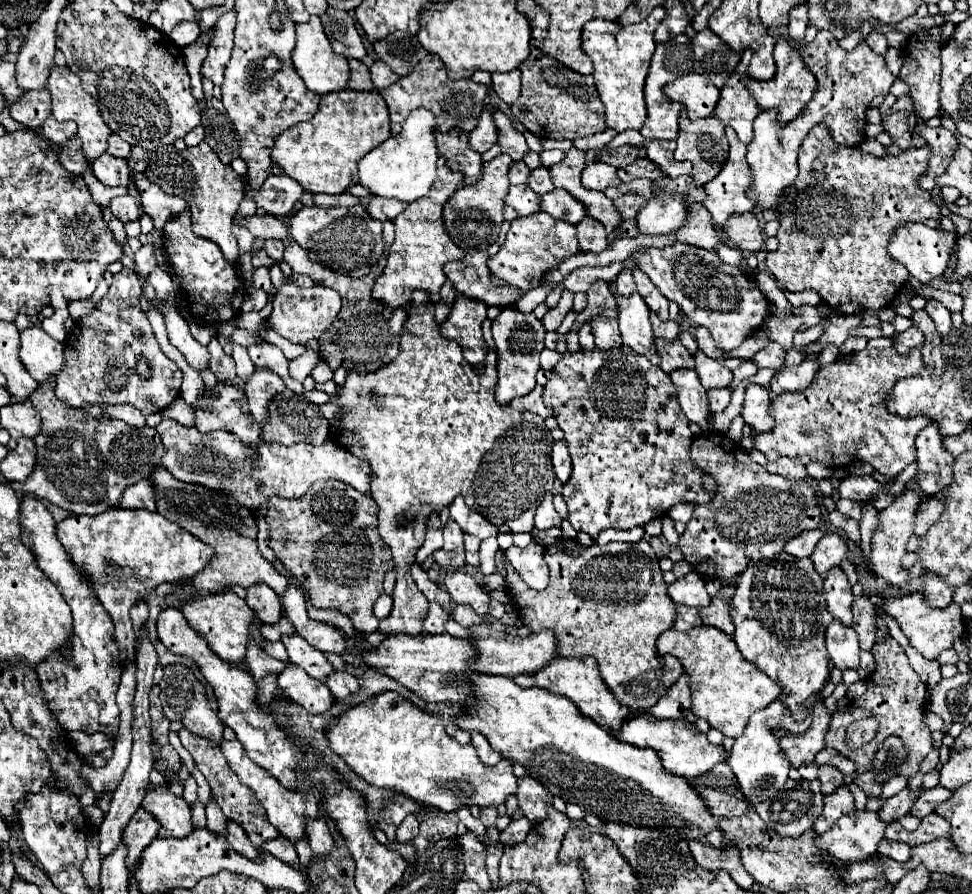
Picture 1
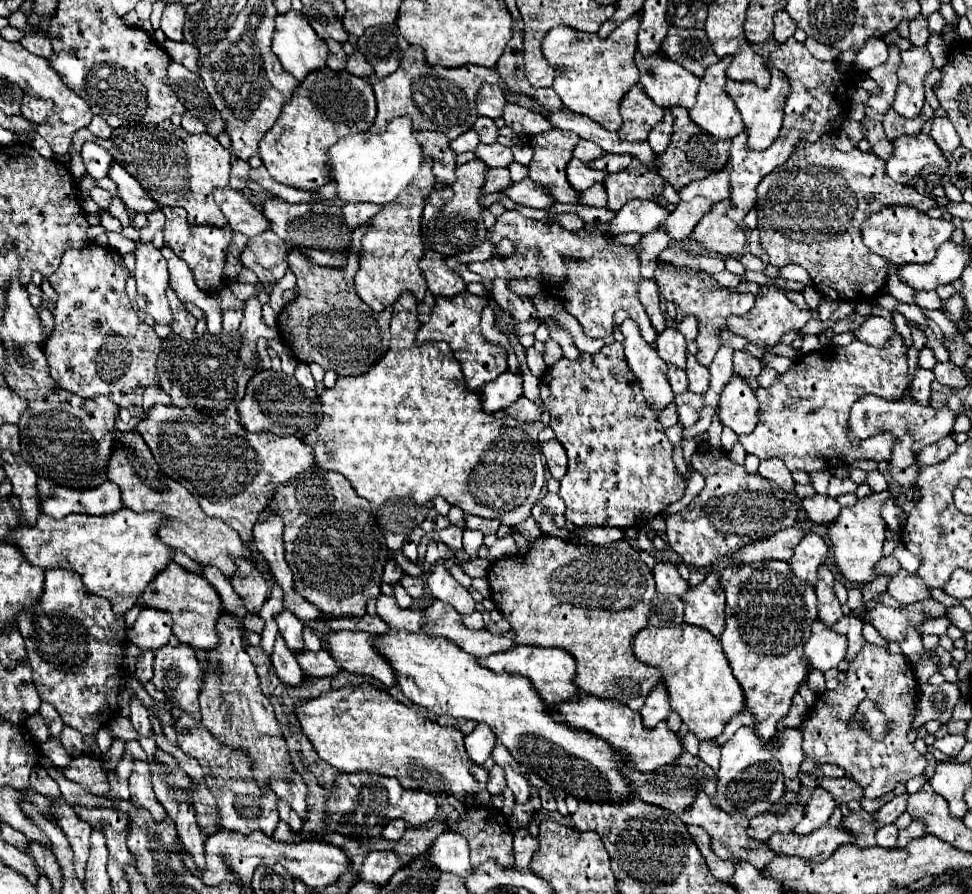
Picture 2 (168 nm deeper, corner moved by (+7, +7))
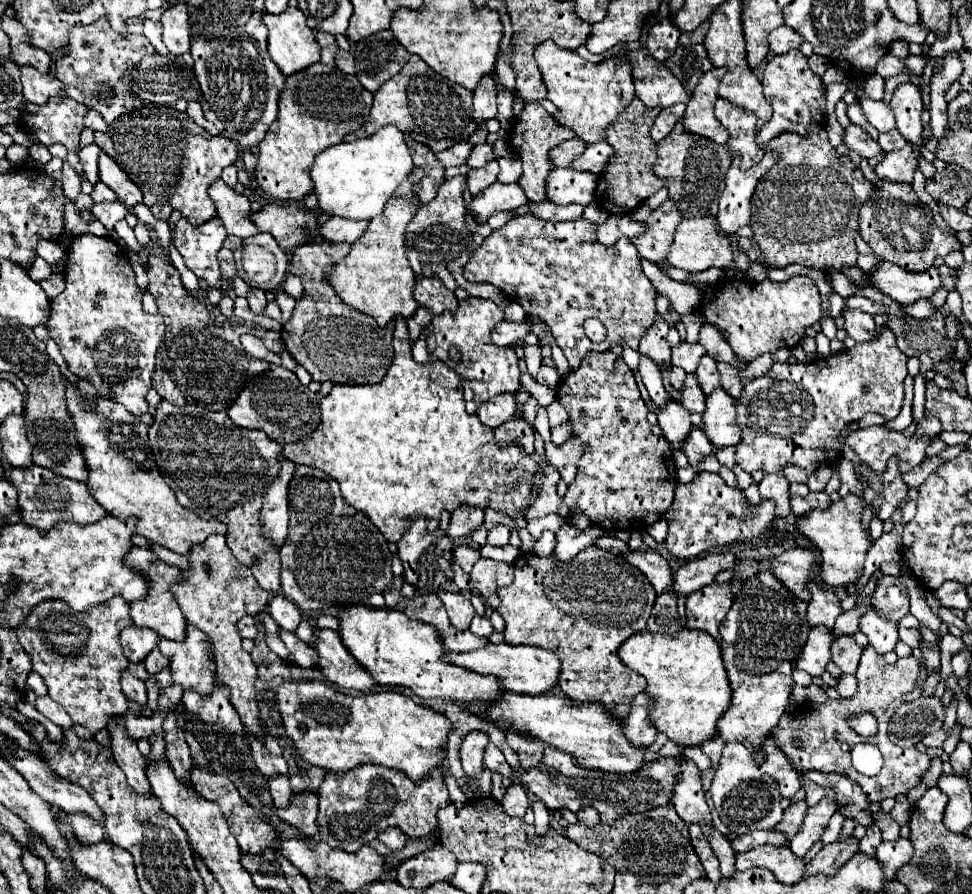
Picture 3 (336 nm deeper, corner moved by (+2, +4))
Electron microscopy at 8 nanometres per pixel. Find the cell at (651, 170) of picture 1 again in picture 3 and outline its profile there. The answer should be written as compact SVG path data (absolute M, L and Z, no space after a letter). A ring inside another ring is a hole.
M599 141L599 143L587 145L585 153L581 153L581 157L577 157L577 161L573 161L571 167L577 171L589 171L589 173L601 175L611 155L613 155L613 147L609 147L609 143L605 141Z

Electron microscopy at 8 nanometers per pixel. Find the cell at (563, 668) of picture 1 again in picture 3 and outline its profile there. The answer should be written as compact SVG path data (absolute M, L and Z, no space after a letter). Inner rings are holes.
M489 643L485 649L477 649L469 653L445 651L445 661L451 661L451 665L459 665L481 675L493 675L497 677L497 681L505 691L515 691L525 695L541 695L557 687L557 675L561 671L561 661L551 651L545 651L541 647L509 645L509 643L499 643L499 645Z

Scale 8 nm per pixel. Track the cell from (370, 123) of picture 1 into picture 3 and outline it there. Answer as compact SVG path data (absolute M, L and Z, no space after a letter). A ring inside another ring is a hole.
M321 61L287 75L285 89L281 89L279 97L279 115L259 143L257 167L253 173L259 187L277 201L299 201L309 195L313 191L313 181L309 177L313 157L341 143L347 133L359 129L369 115L371 103L373 95L355 75L341 73L337 67L329 67Z

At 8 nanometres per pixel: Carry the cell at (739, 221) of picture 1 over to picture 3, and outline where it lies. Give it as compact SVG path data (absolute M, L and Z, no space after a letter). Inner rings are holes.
M699 217L699 219L683 219L677 227L677 233L673 235L671 251L665 259L671 267L683 269L683 271L705 271L709 267L719 269L731 269L733 267L733 253L731 245L727 241L727 235L719 231L715 217Z

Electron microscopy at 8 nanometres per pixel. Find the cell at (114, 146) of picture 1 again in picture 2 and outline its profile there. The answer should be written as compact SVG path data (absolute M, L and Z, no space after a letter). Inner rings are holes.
M94 116L94 118L92 118L92 122L88 124L88 130L90 130L94 136L98 136L98 138L110 138L110 134L112 134L112 128L110 128L108 122L104 122L104 118L100 118L100 116Z

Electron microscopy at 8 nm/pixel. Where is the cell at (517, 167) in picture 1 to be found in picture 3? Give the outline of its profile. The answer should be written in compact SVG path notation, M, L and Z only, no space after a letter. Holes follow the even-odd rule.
M483 143L483 145L475 145L475 147L471 149L471 155L469 155L469 159L467 159L467 165L469 165L469 167L481 167L481 165L489 163L491 159L495 159L495 157L493 157L493 151L491 151L491 145Z

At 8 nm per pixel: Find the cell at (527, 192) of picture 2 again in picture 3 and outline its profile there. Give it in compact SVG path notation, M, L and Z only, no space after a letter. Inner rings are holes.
M493 183L489 189L483 189L477 197L473 197L473 201L467 205L467 211L477 223L487 223L493 213L511 211L521 205L527 205L527 197L517 183Z

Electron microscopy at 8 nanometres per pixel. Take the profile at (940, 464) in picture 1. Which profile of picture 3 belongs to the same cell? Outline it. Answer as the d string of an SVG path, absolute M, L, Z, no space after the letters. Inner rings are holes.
M895 457L887 461L887 469L881 477L881 485L883 485L883 491L881 491L881 505L877 509L877 517L881 521L887 521L891 519L893 511L901 505L901 501L907 497L907 487L901 479Z

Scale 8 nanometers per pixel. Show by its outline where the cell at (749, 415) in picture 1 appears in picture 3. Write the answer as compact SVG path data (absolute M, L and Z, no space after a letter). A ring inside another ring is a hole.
M721 387L707 397L701 431L717 449L737 445L741 441L741 429L737 429L735 421L735 407L737 401L729 397Z

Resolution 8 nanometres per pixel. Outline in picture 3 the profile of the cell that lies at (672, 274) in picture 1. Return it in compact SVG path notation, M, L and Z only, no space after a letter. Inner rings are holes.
M705 355L697 367L697 379L699 379L699 385L701 385L701 391L705 395L711 395L715 389L719 389L719 373L717 373L717 363Z

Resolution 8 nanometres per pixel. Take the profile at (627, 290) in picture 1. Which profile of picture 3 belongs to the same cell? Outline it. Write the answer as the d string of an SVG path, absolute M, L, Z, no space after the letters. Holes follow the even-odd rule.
M533 215L515 217L505 227L493 231L485 239L485 243L475 251L475 255L463 267L463 275L471 283L495 285L511 301L515 297L515 301L525 309L527 319L531 319L531 315L541 319L549 327L551 335L555 337L555 343L565 353L571 369L579 367L585 353L609 351L617 343L623 343L637 351L639 339L657 319L657 309L655 309L657 291L651 285L651 281L647 279L647 275L643 273L641 257L639 257L635 245L629 239L617 241L613 247L605 247L605 245L597 243L595 225L583 217L579 217L577 221L565 221L565 223L549 223L549 221L537 219ZM589 317L601 319L603 325L607 327L609 335L603 343L591 343L589 339L585 339L583 321Z

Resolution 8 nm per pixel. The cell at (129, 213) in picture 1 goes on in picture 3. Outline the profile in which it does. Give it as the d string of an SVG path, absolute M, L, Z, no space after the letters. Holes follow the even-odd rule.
M97 183L95 187L93 187L93 191L91 191L91 199L95 201L95 203L101 203L101 201L117 201L117 195L115 195L115 191L111 191L105 183Z

